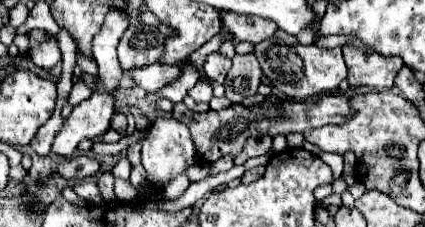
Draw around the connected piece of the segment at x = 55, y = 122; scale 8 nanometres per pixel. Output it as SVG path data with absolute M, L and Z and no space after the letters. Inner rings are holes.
M56 109L54 115L50 117L50 121L48 121L48 123L36 133L36 137L32 139L30 147L32 147L38 155L50 153L50 147L52 147L52 143L54 143L54 137L58 135L58 131L60 131L62 125L64 125L64 119L62 119L60 111L62 111L62 109Z

